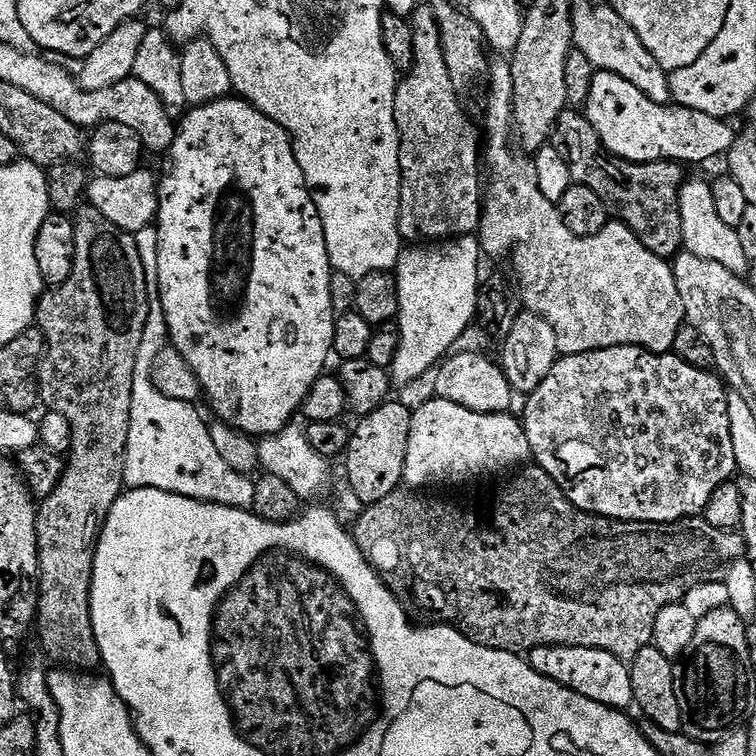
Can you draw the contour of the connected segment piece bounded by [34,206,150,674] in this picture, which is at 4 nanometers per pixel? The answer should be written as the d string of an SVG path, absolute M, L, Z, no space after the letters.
M84 206L77 216L74 216L76 233L74 234L74 270L68 281L61 288L45 291L40 298L40 305L36 308L35 327L39 328L44 336L44 360L40 363L40 398L43 407L50 412L62 414L66 422L70 422L72 431L72 451L67 453L66 465L62 474L62 482L50 494L50 498L39 501L36 510L36 529L38 530L38 558L40 559L40 605L36 611L35 635L40 635L40 644L44 647L43 655L49 661L53 660L55 667L60 670L71 670L92 674L101 667L98 642L94 638L92 629L92 579L94 578L94 562L96 561L96 547L104 529L106 518L118 502L118 498L125 491L124 482L124 455L128 449L128 435L130 434L130 402L134 394L134 366L138 362L138 346L142 343L142 330L146 330L146 318L150 314L148 305L148 287L146 286L146 270L142 270L142 258L138 255L135 235L110 222L110 218L98 214L98 210L91 206Z

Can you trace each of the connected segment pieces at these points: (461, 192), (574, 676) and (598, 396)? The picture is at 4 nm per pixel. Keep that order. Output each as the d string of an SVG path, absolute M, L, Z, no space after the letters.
M421 6L410 17L414 30L414 66L406 73L396 86L394 98L394 118L400 135L400 234L408 242L439 242L451 240L457 236L473 235L480 227L480 214L482 211L482 144L476 140L476 132L460 105L461 93L457 92L454 82L450 78L450 69L446 66L446 54L442 54L442 34L438 30L438 22L434 18L434 10Z
M534 648L527 653L529 666L546 678L582 694L607 708L628 710L633 707L632 674L629 665L606 650L593 648Z
M614 346L586 354L560 356L556 365L550 370L550 374L546 374L542 386L527 393L528 405L524 408L522 423L526 438L530 442L532 460L539 468L546 470L550 478L554 478L556 485L564 491L566 498L575 508L592 512L596 516L605 516L611 520L633 520L643 524L672 524L676 520L699 517L703 513L706 502L710 502L710 494L714 494L714 490L720 484L729 483L737 471L734 442L730 442L728 394L729 389L725 381L715 371L690 366L672 352L648 352L645 348L638 346Z

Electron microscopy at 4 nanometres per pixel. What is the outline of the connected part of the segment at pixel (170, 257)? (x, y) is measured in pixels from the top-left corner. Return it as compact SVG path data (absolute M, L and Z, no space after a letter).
M225 98L193 107L184 118L184 121L179 121L174 142L166 153L168 169L164 176L162 172L158 180L160 210L155 218L158 230L158 286L162 310L168 323L168 338L171 347L176 348L178 354L186 358L190 370L194 370L203 399L208 399L214 414L212 416L217 421L251 438L272 436L293 423L292 415L295 412L297 415L303 409L306 394L310 394L310 386L314 386L314 382L325 375L324 363L328 356L333 355L334 326L338 314L330 306L330 278L334 269L326 250L322 222L312 197L312 189L302 174L302 166L298 166L292 140L286 130L278 126L278 122L266 118L266 114L258 111L253 104L239 98Z

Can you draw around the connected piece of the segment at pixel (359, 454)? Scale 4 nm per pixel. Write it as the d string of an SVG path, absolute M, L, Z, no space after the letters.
M395 398L378 406L369 416L359 417L357 428L351 429L348 437L348 450L342 463L348 471L348 484L352 492L367 506L382 502L391 492L404 484L406 470L406 446L410 446L413 409L399 404Z

